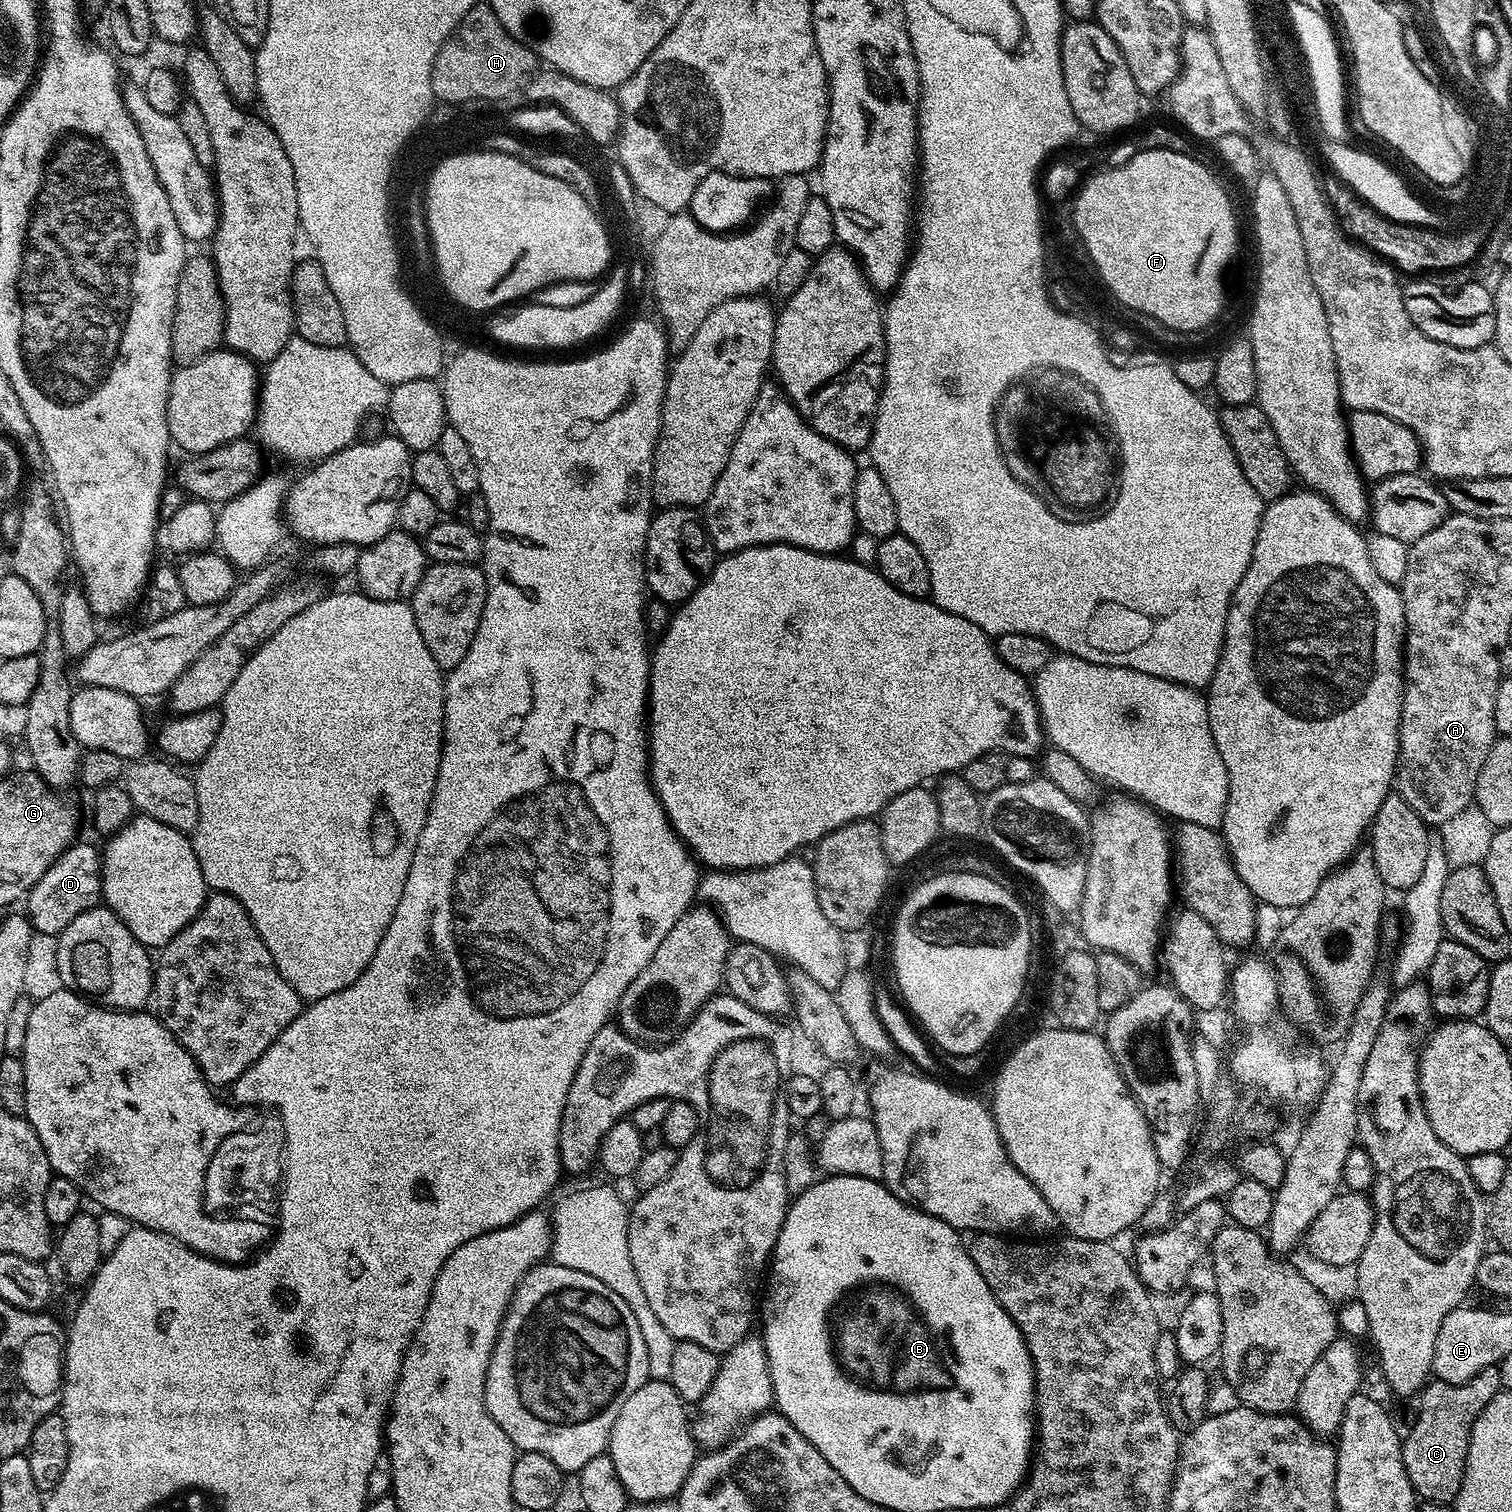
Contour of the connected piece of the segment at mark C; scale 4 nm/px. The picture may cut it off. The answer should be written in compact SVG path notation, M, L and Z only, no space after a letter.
M1499 1367L1482 1370L1482 1374L1465 1384L1447 1384L1433 1379L1423 1389L1419 1397L1421 1412L1417 1414L1408 1436L1406 1432L1402 1440L1406 1474L1421 1501L1433 1500L1446 1505L1455 1501L1466 1470L1466 1454L1474 1422L1501 1390Z

